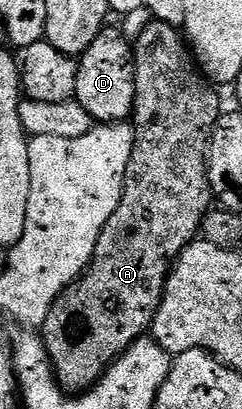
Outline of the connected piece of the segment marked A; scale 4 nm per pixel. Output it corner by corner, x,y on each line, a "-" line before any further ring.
149,21
137,39
135,35
133,60
137,70
131,116
133,152
121,200
99,233
88,267
51,305
47,321
39,329
53,373
66,393
90,391
105,370
152,328
174,263
201,235
205,216
215,203
209,188
209,141
213,126
223,114
218,88
201,74
184,34
166,23

